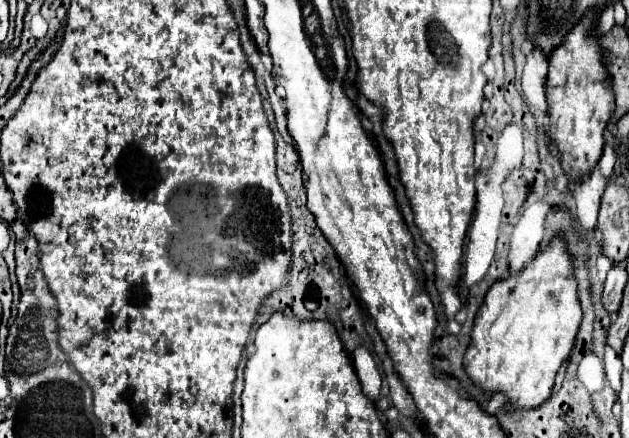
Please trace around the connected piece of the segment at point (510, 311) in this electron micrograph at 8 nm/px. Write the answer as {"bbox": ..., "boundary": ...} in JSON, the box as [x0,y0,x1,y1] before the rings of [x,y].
{"bbox":[463,238,581,410],"boundary":[[[563,238],[551,240],[545,250],[535,254],[535,258],[523,272],[519,272],[517,276],[509,276],[507,280],[495,282],[475,316],[471,342],[463,358],[465,372],[475,386],[485,390],[485,394],[501,392],[515,410],[537,408],[551,396],[555,376],[573,350],[575,334],[581,322],[581,306],[571,264],[573,258],[567,254]]]}

